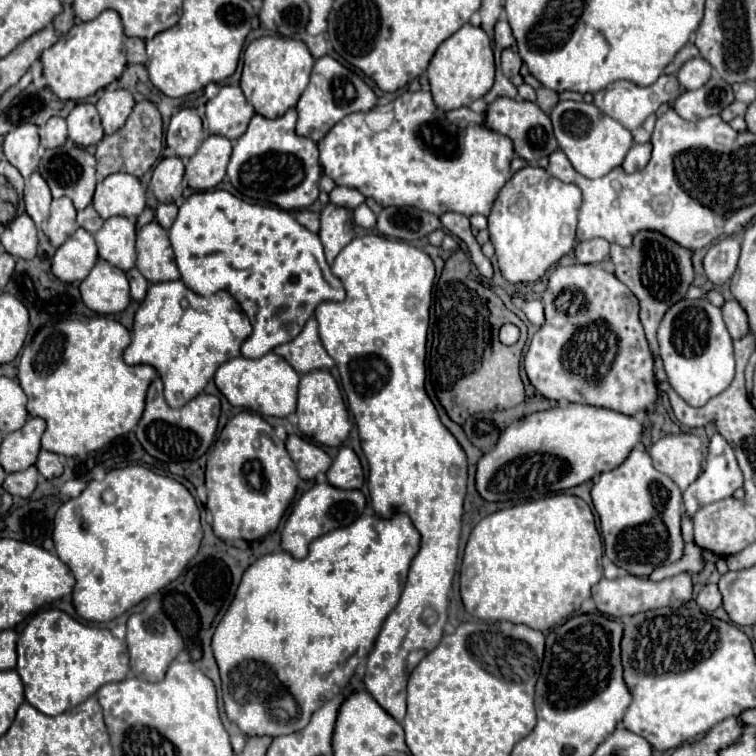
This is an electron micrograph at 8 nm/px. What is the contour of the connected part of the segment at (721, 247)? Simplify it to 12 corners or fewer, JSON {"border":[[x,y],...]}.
{"border":[[734,236],[710,246],[704,270],[722,286],[736,270],[740,242]]}

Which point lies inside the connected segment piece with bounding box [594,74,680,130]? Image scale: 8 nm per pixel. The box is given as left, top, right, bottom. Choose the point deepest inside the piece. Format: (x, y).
(630, 104)

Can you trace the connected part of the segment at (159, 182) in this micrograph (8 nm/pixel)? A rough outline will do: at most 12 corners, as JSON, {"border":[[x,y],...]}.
{"border":[[162,158],[150,188],[160,202],[182,198],[184,164]]}

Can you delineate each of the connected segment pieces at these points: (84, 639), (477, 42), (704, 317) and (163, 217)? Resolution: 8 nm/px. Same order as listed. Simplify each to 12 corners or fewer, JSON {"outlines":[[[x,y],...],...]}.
{"outlines":[[[66,612],[18,640],[26,700],[56,716],[126,678],[128,648]],[[464,24],[428,64],[440,110],[470,106],[494,84],[482,28]],[[682,298],[658,328],[670,386],[694,408],[734,378],[720,308]],[[158,204],[156,222],[170,228],[178,214],[176,204]]]}

